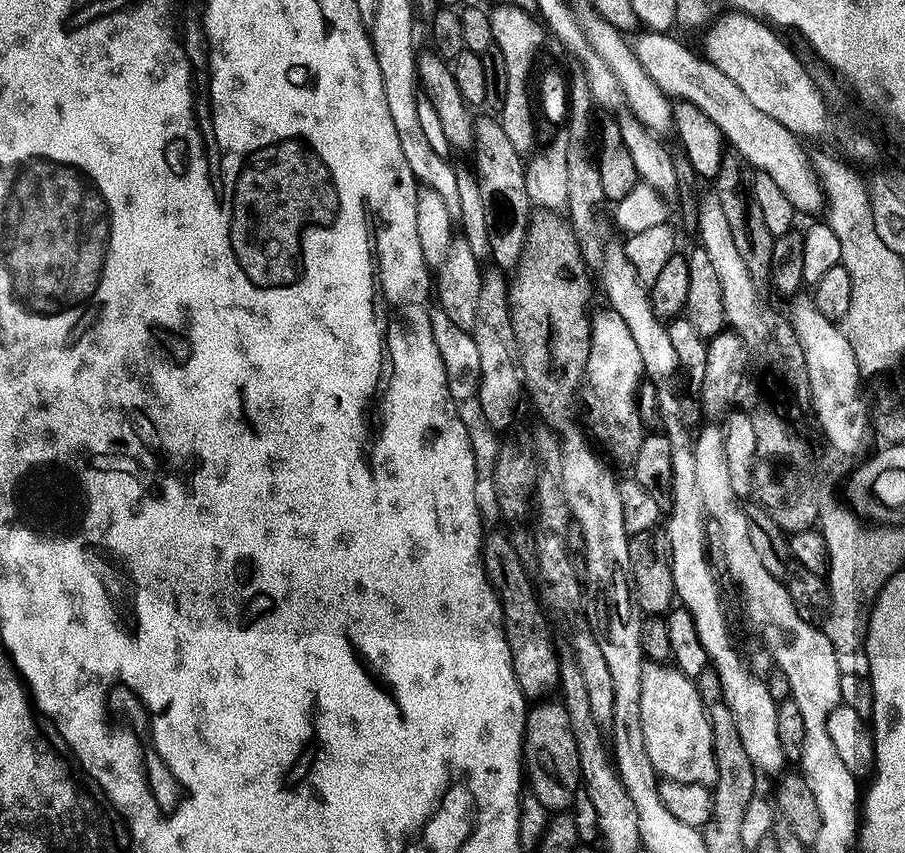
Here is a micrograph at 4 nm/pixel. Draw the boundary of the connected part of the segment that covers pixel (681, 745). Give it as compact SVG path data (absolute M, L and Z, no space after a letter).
M652 662L642 672L640 692L641 728L645 739L646 752L650 762L661 777L677 784L702 784L712 786L716 783L716 759L712 753L712 727L708 721L706 704L700 698L697 685L691 675L680 671L679 667L664 668L663 663Z

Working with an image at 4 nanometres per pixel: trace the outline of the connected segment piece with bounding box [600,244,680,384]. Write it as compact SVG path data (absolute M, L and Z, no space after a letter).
M617 244L614 247L611 245L605 249L600 269L602 269L600 282L609 302L607 305L627 322L630 334L633 335L634 342L638 345L639 354L642 356L645 375L649 379L660 380L659 383L662 384L670 382L668 380L679 373L678 354L670 341L667 325L655 311L649 289L643 284L632 260L626 256L621 245Z

